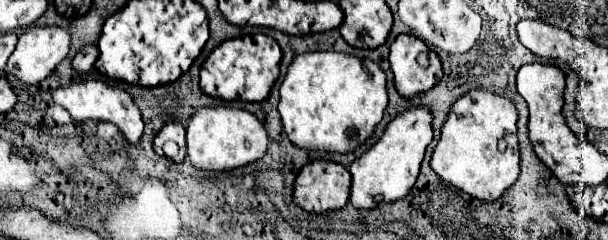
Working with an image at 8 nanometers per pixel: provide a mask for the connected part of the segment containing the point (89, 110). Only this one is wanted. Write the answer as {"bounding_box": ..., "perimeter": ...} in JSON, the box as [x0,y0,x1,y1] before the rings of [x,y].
{"bounding_box":[52,80,144,142],"perimeter":[[[80,80],[80,82],[70,82],[66,86],[56,88],[52,92],[52,96],[54,96],[54,102],[64,106],[70,112],[70,116],[78,122],[84,122],[84,120],[114,122],[122,130],[122,134],[128,138],[128,142],[138,142],[144,132],[144,122],[142,122],[140,110],[134,104],[132,96],[122,88],[112,88],[100,80]]]}

